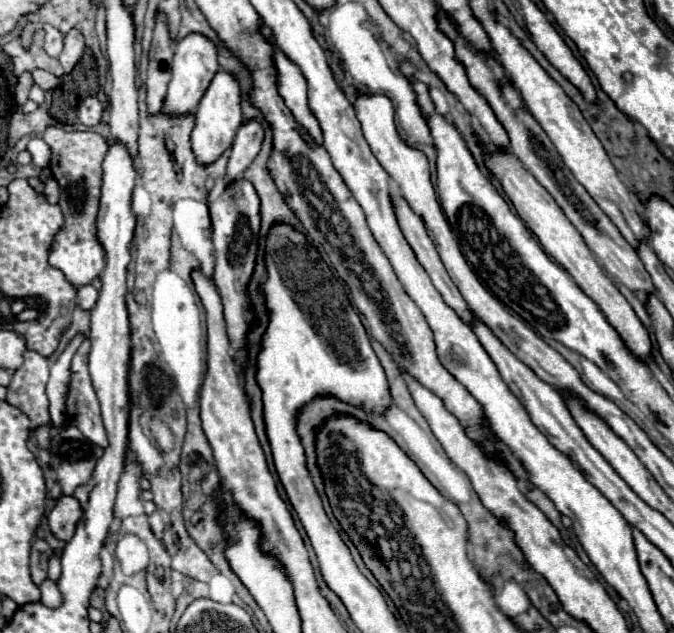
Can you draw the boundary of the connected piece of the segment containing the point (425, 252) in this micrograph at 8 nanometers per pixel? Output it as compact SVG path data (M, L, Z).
M392 196L392 206L394 206L394 214L396 214L396 220L400 224L400 230L404 234L404 238L408 240L408 244L412 246L418 262L424 266L424 270L428 272L428 276L432 278L434 286L438 288L438 292L442 294L442 298L446 300L446 304L450 308L456 310L456 314L466 322L470 324L472 320L472 314L466 306L466 302L462 300L462 294L458 292L458 288L454 286L454 282L450 280L430 236L426 234L426 228L422 224L422 218L418 214L414 214L414 210L410 208L410 204L402 198L402 196Z

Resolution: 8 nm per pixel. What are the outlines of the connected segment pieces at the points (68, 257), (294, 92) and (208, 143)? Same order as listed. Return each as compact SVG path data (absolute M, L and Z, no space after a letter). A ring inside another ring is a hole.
M50 126L44 132L44 140L52 148L50 170L54 180L60 184L60 208L64 214L64 230L56 236L50 264L64 272L66 280L74 288L82 288L92 284L106 268L106 252L96 236L96 214L100 202L100 186L102 186L102 160L108 150L108 140L100 134L86 132L66 132L58 126Z
M260 20L260 34L266 38L266 42L272 46L272 66L276 68L276 88L282 96L286 108L292 112L294 120L306 130L306 134L314 140L314 144L322 144L322 130L316 120L316 116L308 108L308 96L306 96L306 78L300 72L300 68L278 48L276 38L272 30Z
M220 70L212 78L208 90L204 92L198 108L196 108L196 128L192 130L192 150L200 164L214 162L234 140L238 126L242 124L242 88L234 74Z

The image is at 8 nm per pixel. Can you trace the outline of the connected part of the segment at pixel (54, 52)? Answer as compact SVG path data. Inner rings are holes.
M44 26L44 30L46 30L44 50L46 50L48 56L56 58L60 54L60 50L62 50L62 34L56 28L52 28L52 26Z

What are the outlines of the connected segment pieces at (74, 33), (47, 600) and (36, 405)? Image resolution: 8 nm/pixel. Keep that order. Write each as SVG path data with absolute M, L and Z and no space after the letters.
M72 28L66 36L64 36L64 50L60 54L60 64L64 68L64 72L72 72L72 68L78 64L80 56L84 52L84 36L80 30Z
M44 580L44 584L40 586L40 592L42 592L40 602L46 604L48 608L60 608L62 606L62 594L52 580Z
M26 350L24 364L14 372L12 382L8 386L6 402L20 408L32 420L34 426L50 424L48 398L44 392L48 372L50 372L48 358L40 356L34 350Z

